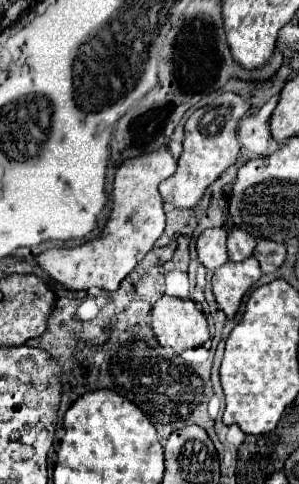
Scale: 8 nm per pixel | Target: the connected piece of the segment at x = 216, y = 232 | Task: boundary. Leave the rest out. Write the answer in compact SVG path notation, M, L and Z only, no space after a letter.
M207 229L197 239L197 255L199 261L215 271L227 263L227 247L225 247L227 233L225 229Z

